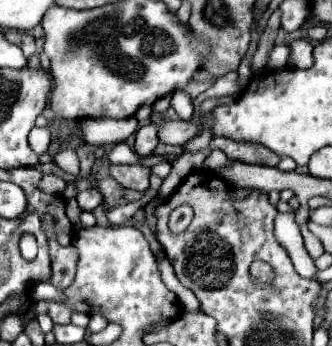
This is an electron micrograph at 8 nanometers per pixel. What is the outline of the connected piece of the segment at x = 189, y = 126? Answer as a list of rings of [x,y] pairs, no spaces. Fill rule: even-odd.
[[[152,113],[152,123],[160,123],[158,139],[168,145],[184,145],[188,139],[198,135],[198,125],[192,121],[166,121],[158,113]]]

